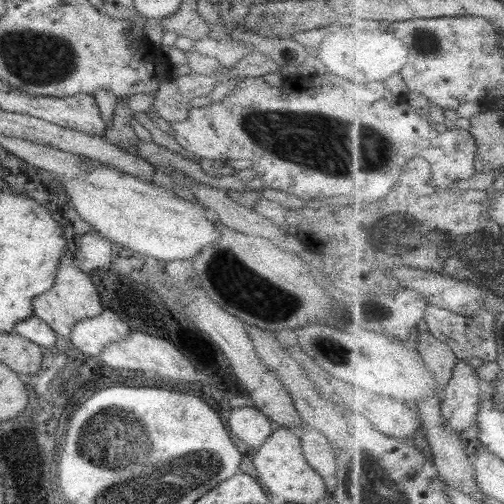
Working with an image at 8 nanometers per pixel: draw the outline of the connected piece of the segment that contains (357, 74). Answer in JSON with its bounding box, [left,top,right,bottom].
[320,30,411,82]

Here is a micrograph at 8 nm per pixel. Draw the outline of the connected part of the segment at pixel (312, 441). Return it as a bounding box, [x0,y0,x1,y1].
[299,427,337,494]

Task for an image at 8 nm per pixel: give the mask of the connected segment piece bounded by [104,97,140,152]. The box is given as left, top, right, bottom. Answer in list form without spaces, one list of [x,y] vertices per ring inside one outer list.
[[[118,97],[111,122],[104,134],[104,138],[108,142],[118,145],[121,149],[126,150],[127,148],[129,152],[132,152],[131,150],[140,142],[130,125],[133,114],[134,112],[128,105],[128,97]]]

